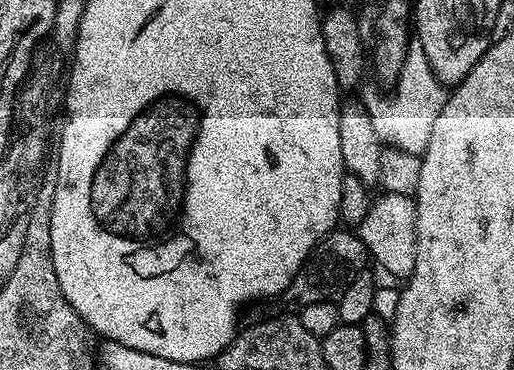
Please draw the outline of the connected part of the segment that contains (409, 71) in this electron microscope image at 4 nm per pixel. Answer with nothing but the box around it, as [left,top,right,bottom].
[365,44,448,156]

